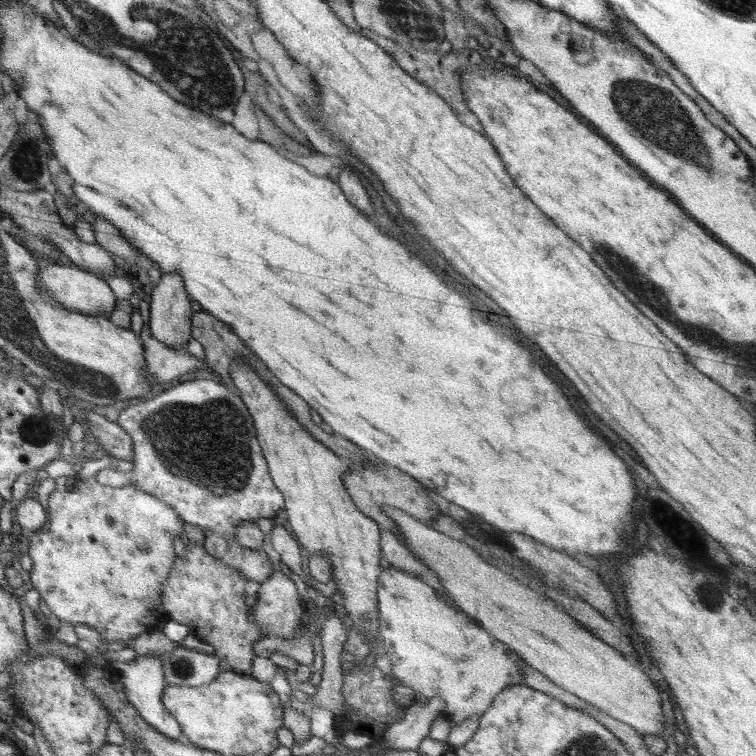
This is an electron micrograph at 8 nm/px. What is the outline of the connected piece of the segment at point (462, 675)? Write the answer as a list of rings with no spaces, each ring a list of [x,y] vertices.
[[[390,566],[387,569],[383,569],[378,579],[377,599],[379,600],[379,632],[381,633],[384,645],[386,646],[385,652],[392,662],[392,675],[395,677],[395,681],[400,686],[412,688],[415,693],[424,694],[428,699],[434,697],[441,698],[445,702],[443,716],[454,721],[454,724],[459,724],[464,720],[468,720],[470,716],[481,717],[502,690],[506,687],[523,684],[521,681],[523,680],[522,668],[520,668],[520,664],[518,664],[520,656],[518,656],[506,643],[500,642],[495,636],[492,636],[487,630],[484,630],[466,613],[451,607],[435,588],[428,586],[422,579],[416,578],[414,575],[403,571],[398,567]]]

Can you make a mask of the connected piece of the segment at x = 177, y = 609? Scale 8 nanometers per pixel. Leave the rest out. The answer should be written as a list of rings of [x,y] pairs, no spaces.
[[[191,543],[186,546],[185,553],[184,559],[180,559],[175,554],[174,564],[171,566],[167,581],[163,584],[162,600],[165,612],[169,614],[170,620],[184,624],[194,634],[198,634],[195,644],[212,651],[220,663],[225,662],[230,666],[230,671],[250,676],[250,665],[255,657],[252,645],[254,642],[262,640],[267,634],[263,628],[249,621],[251,607],[244,604],[245,578],[233,566],[228,566],[220,558],[208,554],[204,546],[200,547],[200,545]]]

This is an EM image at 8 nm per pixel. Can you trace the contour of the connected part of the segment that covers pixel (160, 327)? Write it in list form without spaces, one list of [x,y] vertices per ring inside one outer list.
[[[175,272],[163,274],[158,284],[153,287],[151,300],[149,326],[152,337],[163,341],[166,346],[185,349],[187,341],[191,339],[194,312],[190,307],[191,298],[186,292],[181,276]]]

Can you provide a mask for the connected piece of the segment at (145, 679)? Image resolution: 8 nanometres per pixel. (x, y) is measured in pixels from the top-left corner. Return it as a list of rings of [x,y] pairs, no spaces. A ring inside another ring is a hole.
[[[137,656],[131,662],[121,664],[111,664],[111,668],[121,676],[122,684],[125,688],[127,701],[135,708],[135,711],[158,732],[165,734],[168,738],[183,740],[183,732],[176,719],[165,709],[161,701],[164,685],[165,673],[164,662],[159,656]]]

